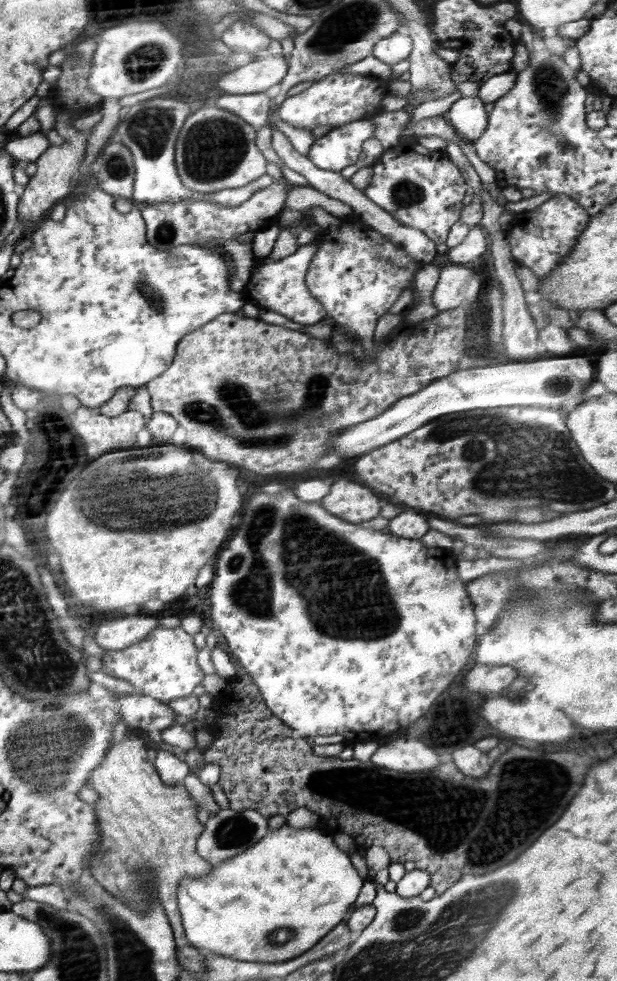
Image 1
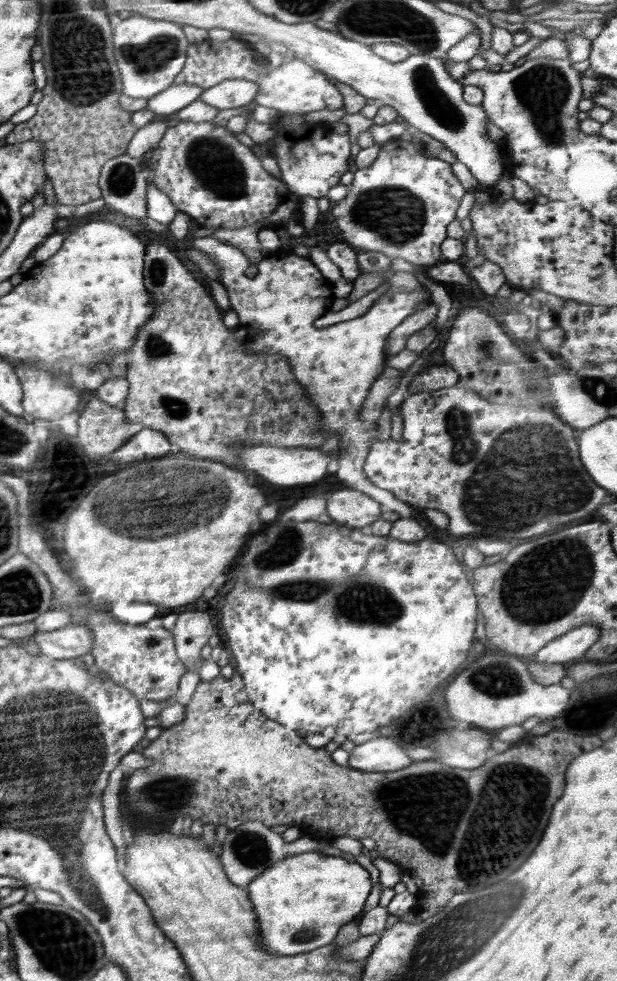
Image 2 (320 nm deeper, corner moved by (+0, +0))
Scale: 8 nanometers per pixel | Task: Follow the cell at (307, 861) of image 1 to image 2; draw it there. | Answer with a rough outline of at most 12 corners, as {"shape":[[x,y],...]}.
{"shape":[[288,856],[245,888],[265,952],[332,944],[372,882],[348,857]]}

